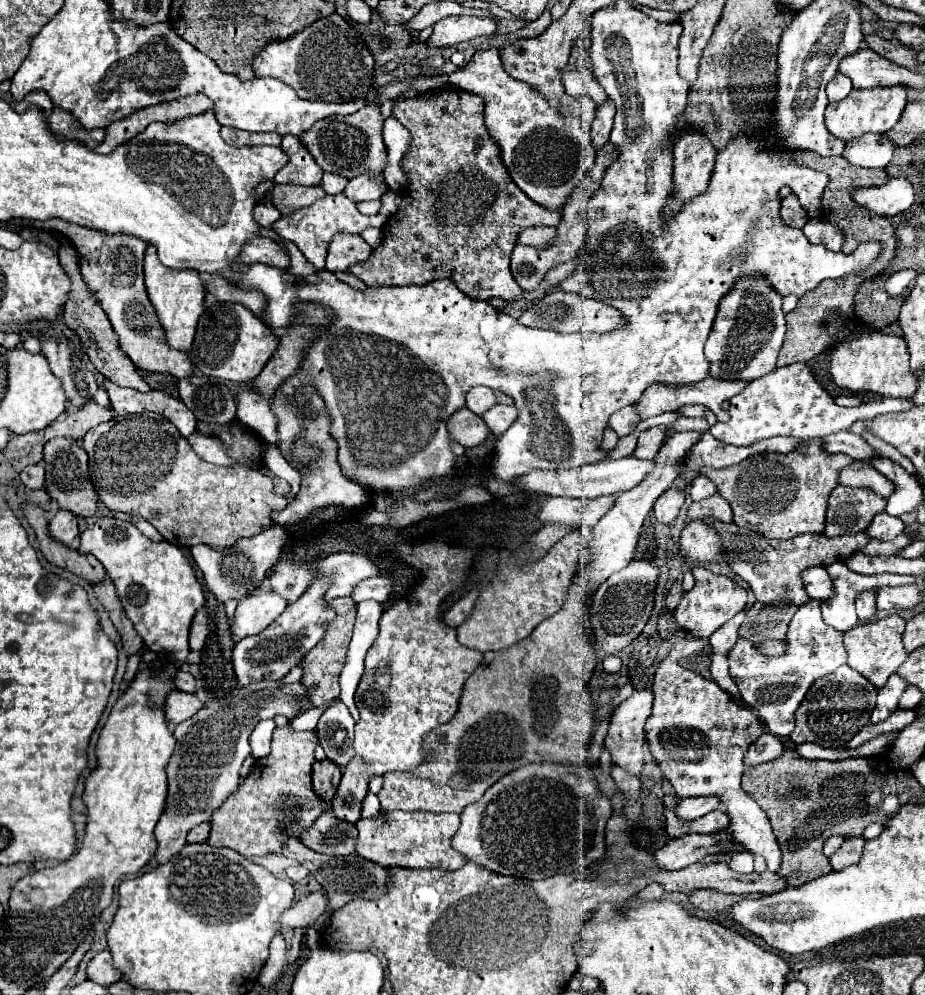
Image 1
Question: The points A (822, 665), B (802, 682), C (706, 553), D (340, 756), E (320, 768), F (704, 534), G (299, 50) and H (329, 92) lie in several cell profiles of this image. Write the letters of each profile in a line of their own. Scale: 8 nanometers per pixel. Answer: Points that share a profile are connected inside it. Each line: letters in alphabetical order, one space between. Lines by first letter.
A B
C F
D
E
G H

